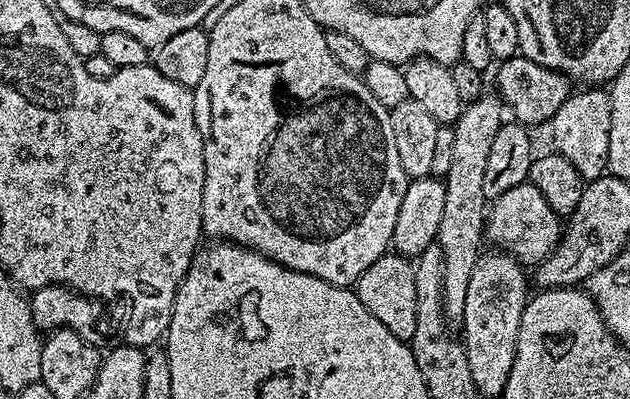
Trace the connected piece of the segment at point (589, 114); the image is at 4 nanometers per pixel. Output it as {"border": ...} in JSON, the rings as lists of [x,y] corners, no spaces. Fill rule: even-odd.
{"border":[[[586,86],[581,90],[571,91],[569,98],[556,110],[548,125],[550,136],[554,139],[553,147],[576,170],[580,170],[583,181],[589,182],[607,175],[608,138],[612,130],[612,102],[609,91],[598,86]]]}

